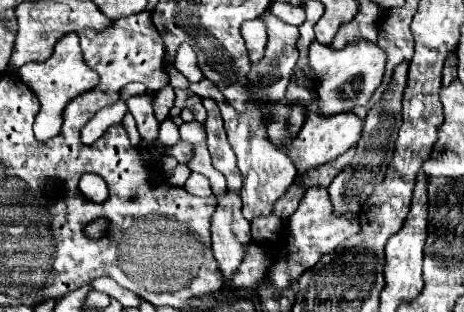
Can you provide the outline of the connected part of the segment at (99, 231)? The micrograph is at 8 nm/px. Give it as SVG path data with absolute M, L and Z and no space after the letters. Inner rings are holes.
M97 218L97 220L91 222L89 226L85 226L85 234L87 234L89 238L93 238L93 240L103 238L103 236L107 234L107 230L109 230L109 222L107 222L105 218Z

